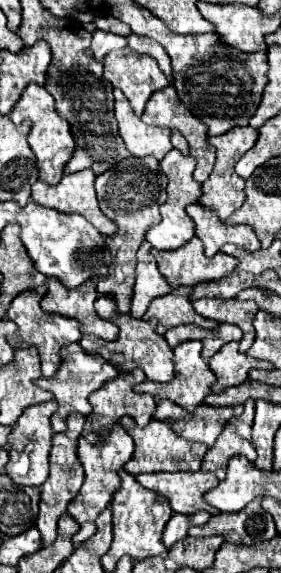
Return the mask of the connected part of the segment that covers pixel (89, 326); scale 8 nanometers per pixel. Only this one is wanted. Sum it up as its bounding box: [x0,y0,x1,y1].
[42,277,118,341]

